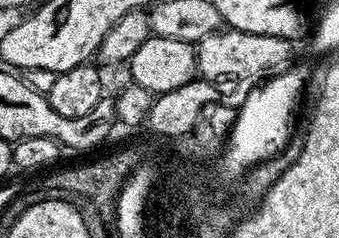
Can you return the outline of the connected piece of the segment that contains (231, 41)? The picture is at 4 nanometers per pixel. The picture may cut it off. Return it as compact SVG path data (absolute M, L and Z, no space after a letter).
M224 28L217 33L206 36L195 47L196 69L201 79L215 87L220 96L228 97L233 102L233 107L239 108L252 89L261 85L265 80L272 78L273 75L288 70L293 65L292 46L293 43L287 38L258 36L250 32Z

